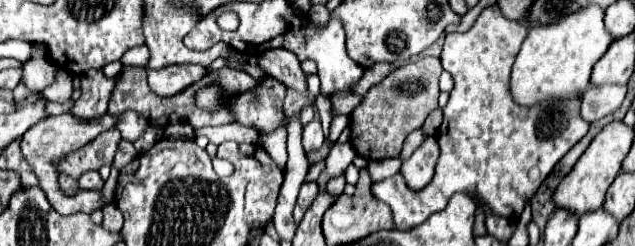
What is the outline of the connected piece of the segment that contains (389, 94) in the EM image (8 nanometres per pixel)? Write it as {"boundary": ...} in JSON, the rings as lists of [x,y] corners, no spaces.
{"boundary":[[[423,57],[415,63],[407,63],[389,73],[381,83],[373,85],[363,101],[351,113],[351,143],[365,159],[387,159],[399,157],[405,137],[419,129],[427,115],[439,109],[439,75],[443,73],[441,59]]]}

